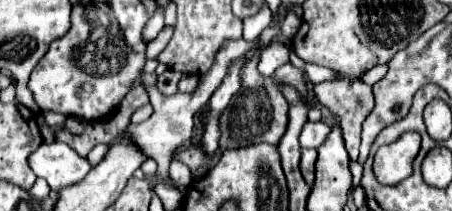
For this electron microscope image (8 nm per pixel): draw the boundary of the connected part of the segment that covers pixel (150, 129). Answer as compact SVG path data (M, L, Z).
M244 39L226 41L226 45L222 45L222 49L218 51L218 65L214 65L214 69L210 69L210 73L200 77L200 85L194 93L178 93L174 97L162 97L162 93L158 93L158 89L148 89L150 105L154 107L154 113L148 121L144 121L140 125L128 125L126 135L132 139L132 143L144 155L152 157L158 163L158 173L162 173L162 177L166 177L168 165L170 165L172 155L176 153L178 145L184 145L186 141L190 141L192 119L198 111L202 111L206 107L206 97L210 97L210 93L214 93L214 89L218 87L218 81L222 81L222 73L226 73L226 61L230 61L230 57L242 57L242 53L254 49L254 43L256 41L248 43Z

